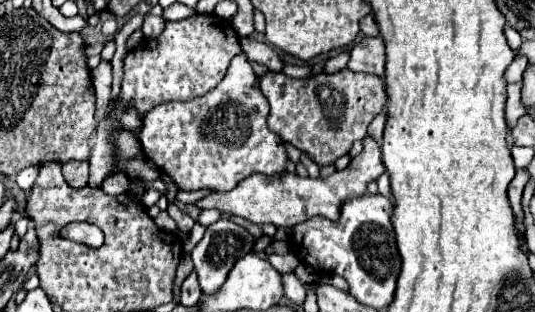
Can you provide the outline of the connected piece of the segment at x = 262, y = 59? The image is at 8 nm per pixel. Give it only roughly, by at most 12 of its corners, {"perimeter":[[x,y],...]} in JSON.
{"perimeter":[[240,37],[250,63],[282,71],[284,63],[266,43]]}

